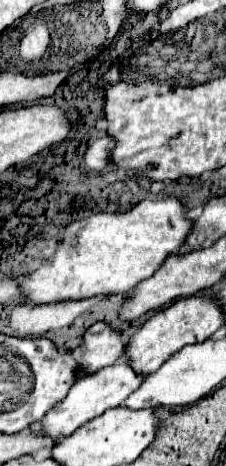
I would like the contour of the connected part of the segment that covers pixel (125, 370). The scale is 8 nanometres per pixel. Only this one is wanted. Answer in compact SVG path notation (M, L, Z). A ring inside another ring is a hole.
M123 358L119 364L107 366L103 370L97 370L93 374L85 374L79 376L75 386L71 388L71 392L67 394L67 398L63 402L59 402L59 406L55 406L55 410L49 410L43 420L39 422L43 432L51 438L65 438L69 434L73 434L79 426L83 426L85 422L101 416L107 408L115 408L121 406L129 394L133 394L141 384L143 384L145 376L137 374L131 364L127 362L127 358Z

